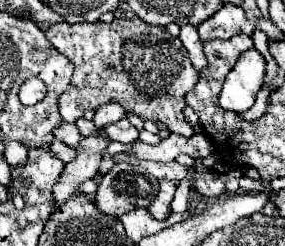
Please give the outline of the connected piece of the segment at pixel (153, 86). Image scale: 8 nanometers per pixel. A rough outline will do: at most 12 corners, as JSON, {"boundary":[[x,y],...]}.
{"boundary":[[139,17],[59,23],[73,65],[63,121],[117,101],[191,137],[199,71]]}

